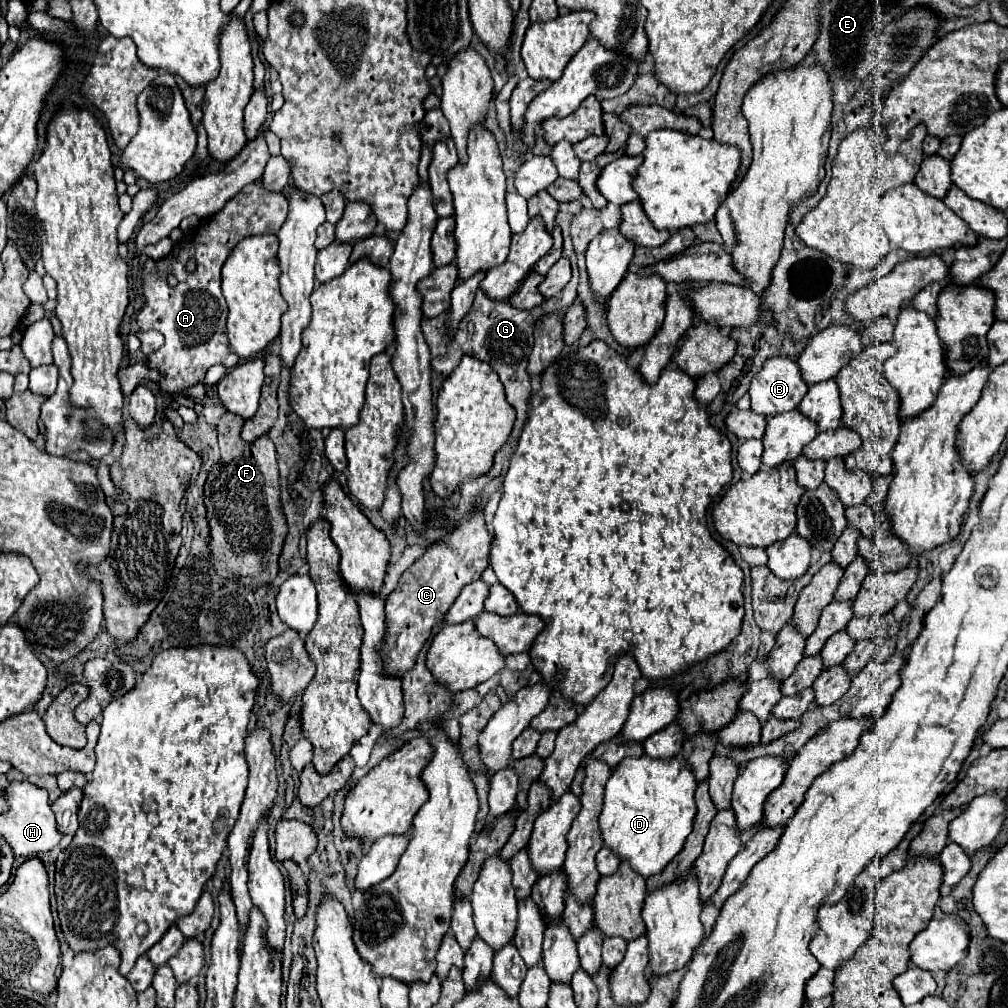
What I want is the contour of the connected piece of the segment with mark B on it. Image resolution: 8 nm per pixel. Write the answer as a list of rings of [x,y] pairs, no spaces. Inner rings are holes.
[[[770,357],[750,385],[752,409],[766,417],[792,411],[808,393],[800,367],[790,357]]]

